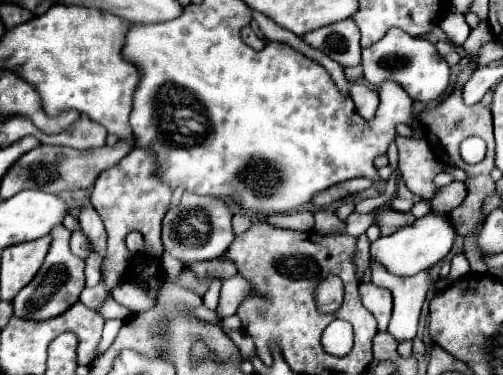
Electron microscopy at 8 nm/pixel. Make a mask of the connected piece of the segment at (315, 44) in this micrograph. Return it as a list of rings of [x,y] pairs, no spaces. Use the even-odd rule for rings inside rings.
[[[350,18],[308,32],[302,36],[302,42],[316,50],[322,50],[342,68],[352,68],[360,64],[360,32]]]

